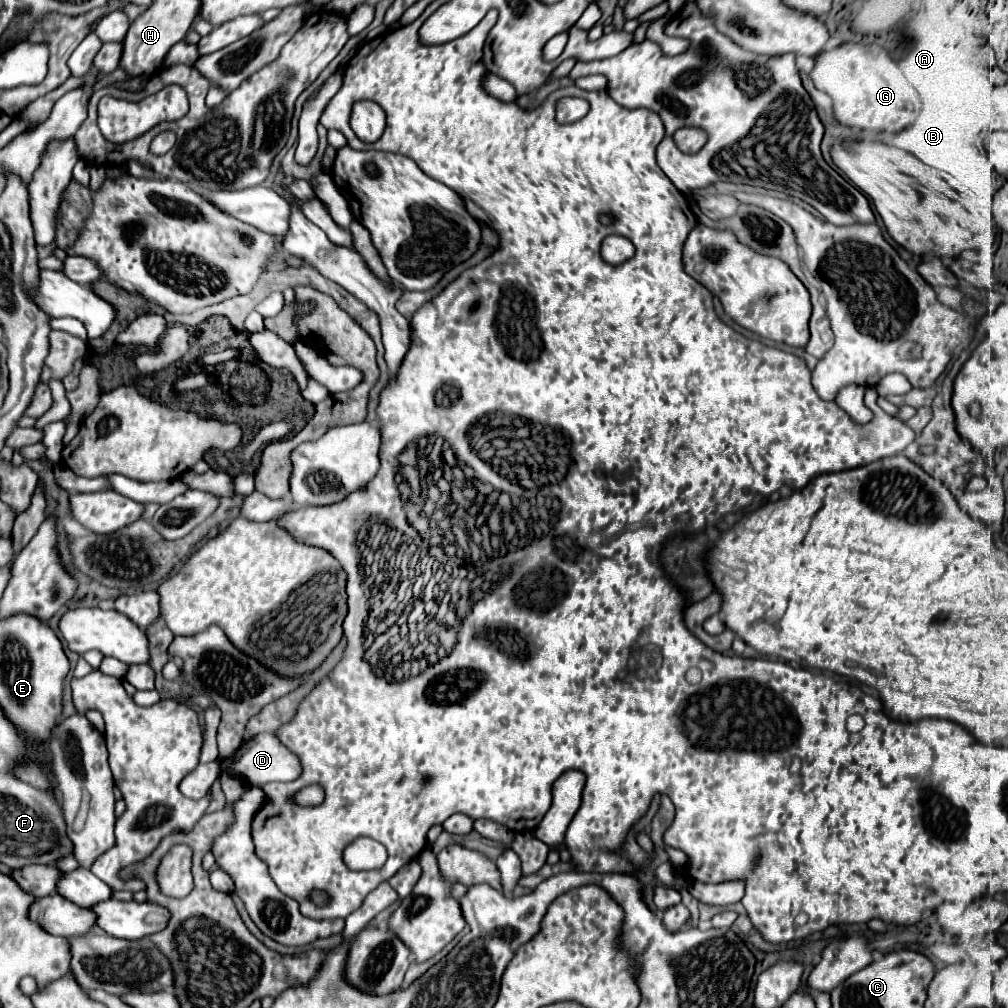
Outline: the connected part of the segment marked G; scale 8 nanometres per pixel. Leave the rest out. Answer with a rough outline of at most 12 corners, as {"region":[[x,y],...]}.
{"region":[[842,44],[810,74],[840,124],[902,132],[922,108],[876,44]]}

